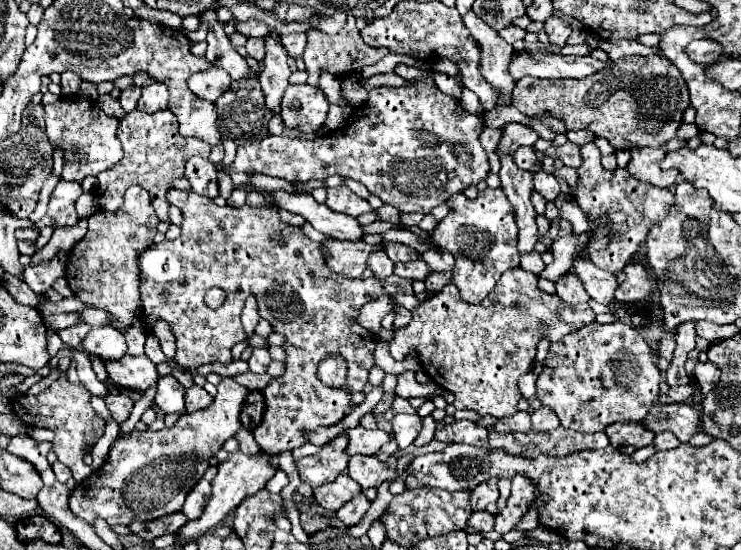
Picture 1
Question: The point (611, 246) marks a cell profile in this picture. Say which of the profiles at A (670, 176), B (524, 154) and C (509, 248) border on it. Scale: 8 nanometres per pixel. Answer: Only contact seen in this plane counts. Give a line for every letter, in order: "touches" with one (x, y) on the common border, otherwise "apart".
A: touches (646, 182)
B: apart
C: apart

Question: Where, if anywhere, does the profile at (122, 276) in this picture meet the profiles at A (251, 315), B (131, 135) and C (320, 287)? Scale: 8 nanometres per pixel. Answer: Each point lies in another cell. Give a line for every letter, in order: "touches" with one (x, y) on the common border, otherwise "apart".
A: apart
B: touches (122, 201)
C: touches (139, 273)

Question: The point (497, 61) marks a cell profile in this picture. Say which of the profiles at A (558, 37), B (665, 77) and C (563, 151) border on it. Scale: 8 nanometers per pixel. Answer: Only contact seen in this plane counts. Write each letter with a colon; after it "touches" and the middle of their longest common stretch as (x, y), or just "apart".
A: apart
B: touches (512, 93)
C: apart

